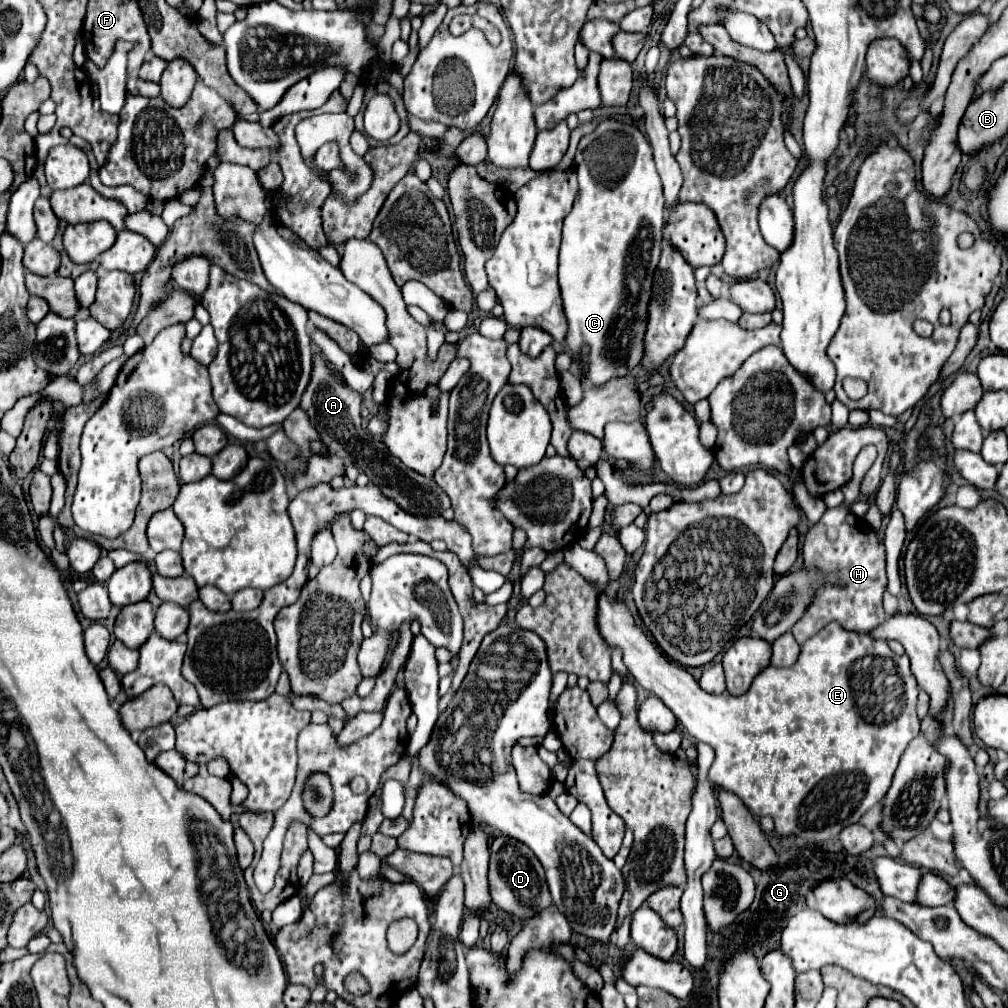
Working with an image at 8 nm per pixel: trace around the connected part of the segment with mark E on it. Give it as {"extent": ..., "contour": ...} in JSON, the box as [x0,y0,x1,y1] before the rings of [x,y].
{"extent":[596,593,920,841],"contour":[[[602,593],[598,597],[598,605],[596,605],[596,625],[598,625],[598,631],[602,633],[602,639],[606,641],[606,645],[610,649],[620,649],[622,651],[622,661],[626,665],[626,669],[630,671],[630,675],[636,679],[636,683],[640,683],[646,691],[654,693],[658,699],[662,699],[666,703],[666,707],[672,709],[672,713],[676,715],[676,719],[684,725],[684,729],[696,739],[696,741],[704,741],[708,745],[714,747],[716,751],[716,759],[708,771],[708,777],[710,781],[714,781],[718,787],[738,795],[746,807],[762,817],[762,815],[770,815],[774,819],[774,825],[776,825],[776,833],[780,835],[798,835],[802,839],[808,839],[808,841],[828,841],[832,837],[836,837],[846,825],[850,823],[858,823],[860,817],[870,809],[874,807],[876,803],[882,801],[882,797],[886,795],[886,789],[890,789],[890,781],[894,777],[894,771],[898,767],[898,761],[902,757],[902,753],[906,751],[908,743],[920,733],[920,721],[916,717],[916,697],[918,697],[918,685],[916,685],[916,679],[910,671],[910,659],[906,655],[896,655],[886,641],[882,639],[874,639],[870,637],[870,633],[858,633],[858,631],[846,631],[842,629],[838,623],[830,623],[826,625],[826,629],[822,629],[822,633],[810,637],[810,641],[806,641],[802,645],[802,651],[800,651],[800,657],[798,661],[792,665],[792,667],[772,667],[768,665],[760,675],[754,677],[750,689],[740,695],[740,697],[734,697],[730,695],[728,691],[720,693],[720,695],[712,695],[712,693],[706,693],[700,689],[698,681],[678,663],[674,663],[672,659],[668,659],[660,647],[654,643],[652,637],[648,637],[634,621],[630,609],[626,607],[626,603],[618,601],[618,599],[610,599],[606,593]]]}

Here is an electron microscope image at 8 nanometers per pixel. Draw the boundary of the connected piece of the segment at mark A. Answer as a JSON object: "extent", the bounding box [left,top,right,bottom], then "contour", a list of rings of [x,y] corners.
{"extent":[300,353,450,517],"contour":[[[320,353],[314,355],[312,379],[302,395],[300,407],[306,409],[312,425],[326,443],[328,453],[344,459],[346,463],[358,465],[358,469],[366,473],[370,481],[380,485],[382,493],[394,499],[402,509],[414,515],[430,517],[430,515],[442,515],[450,507],[450,499],[446,497],[446,493],[442,493],[442,489],[438,489],[438,485],[432,479],[426,479],[420,473],[414,473],[412,469],[402,465],[398,457],[390,455],[384,443],[366,439],[366,431],[362,429],[362,417],[360,417],[360,407],[362,407],[360,393],[350,391],[348,385],[340,385],[334,377],[330,377],[330,369]]]}

